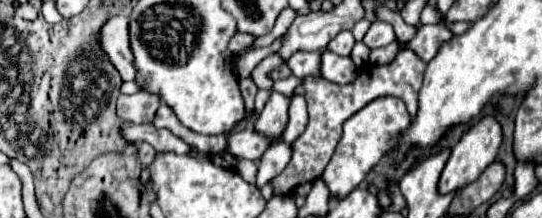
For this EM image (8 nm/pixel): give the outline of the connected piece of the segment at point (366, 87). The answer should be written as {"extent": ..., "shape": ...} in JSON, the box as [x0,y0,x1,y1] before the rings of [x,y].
{"extent":[273,47,427,195],"shape":[[[405,47],[397,53],[397,57],[391,63],[371,65],[371,67],[359,71],[357,79],[347,85],[331,83],[321,75],[305,77],[303,87],[305,87],[305,99],[307,99],[307,109],[309,109],[309,123],[307,123],[305,133],[297,141],[293,141],[293,157],[291,157],[289,165],[285,167],[285,171],[281,175],[277,175],[273,179],[273,187],[275,187],[273,193],[289,195],[297,185],[315,181],[317,177],[321,177],[329,159],[333,157],[337,143],[341,141],[339,133],[341,133],[343,121],[347,121],[353,113],[357,113],[369,101],[373,101],[377,97],[385,97],[385,95],[399,97],[405,101],[409,115],[415,117],[417,115],[417,95],[419,95],[419,89],[423,83],[425,67],[427,67],[427,63],[415,51]]]}

